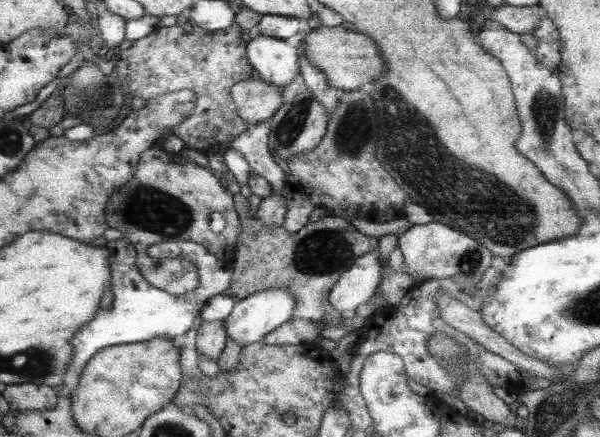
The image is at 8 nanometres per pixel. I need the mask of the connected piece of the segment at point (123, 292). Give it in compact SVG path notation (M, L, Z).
M125 237L114 241L107 241L103 247L105 250L109 250L112 256L110 259L112 260L112 292L114 294L114 301L111 308L97 311L97 316L93 317L93 320L89 321L89 324L83 325L80 332L77 332L76 338L74 338L76 352L74 352L72 364L69 364L69 370L75 370L75 372L83 370L84 366L88 364L88 361L92 360L93 356L99 353L100 350L107 349L110 346L132 345L151 341L155 337L177 338L177 336L185 336L185 332L193 328L193 320L195 318L197 318L197 322L201 322L201 313L207 302L211 298L216 297L217 294L227 293L227 290L232 288L235 272L231 263L224 262L215 255L209 254L206 248L197 244L197 242L165 241L148 246L148 255L155 262L159 262L163 258L183 258L183 260L191 262L197 268L197 274L199 274L200 278L199 286L190 293L183 295L169 294L159 289L159 286L149 284L137 266L137 251L135 246L131 245Z

